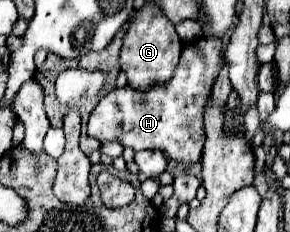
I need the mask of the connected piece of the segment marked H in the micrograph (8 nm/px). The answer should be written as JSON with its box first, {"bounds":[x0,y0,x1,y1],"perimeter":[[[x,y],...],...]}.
{"bounds":[89,37,223,163],"perimeter":[[[201,37],[187,43],[169,81],[155,83],[145,91],[131,89],[129,85],[109,91],[89,117],[89,135],[101,143],[119,141],[123,147],[131,147],[133,151],[159,149],[177,163],[197,163],[205,145],[203,109],[211,97],[213,83],[223,63],[223,43],[219,37]]]}

